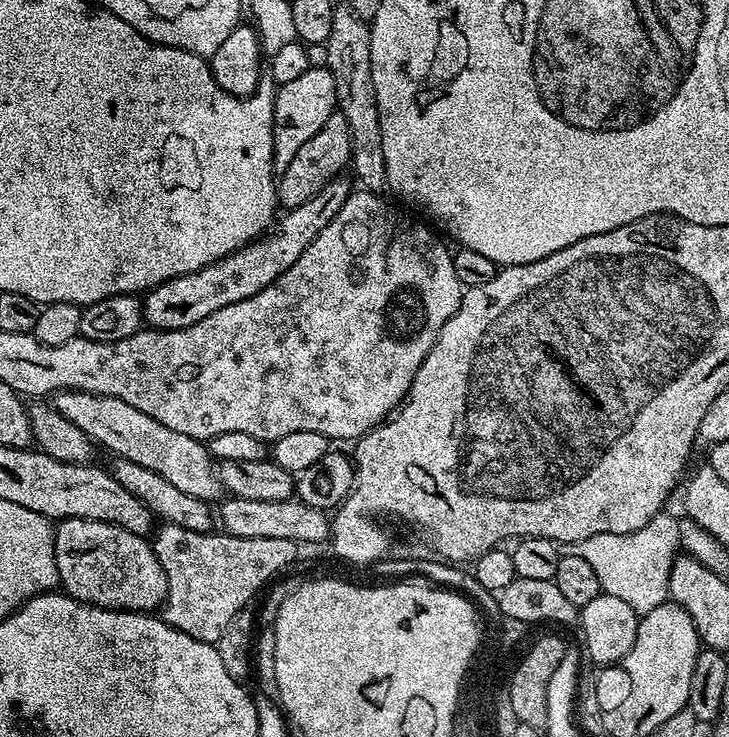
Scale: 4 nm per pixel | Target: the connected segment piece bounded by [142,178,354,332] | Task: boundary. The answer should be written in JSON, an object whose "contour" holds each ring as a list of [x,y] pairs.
{"contour":[[[344,178],[331,180],[312,200],[302,202],[302,206],[287,209],[263,234],[243,244],[222,260],[216,260],[197,272],[175,276],[154,288],[147,289],[143,297],[143,323],[152,330],[182,330],[202,322],[210,314],[230,306],[234,302],[242,302],[270,286],[330,226],[334,214],[342,210],[346,198],[354,191],[353,185],[348,185]]]}

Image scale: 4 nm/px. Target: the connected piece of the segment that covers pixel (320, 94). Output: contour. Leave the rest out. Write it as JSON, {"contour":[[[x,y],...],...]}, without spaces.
{"contour":[[[309,68],[292,81],[279,85],[275,89],[276,101],[270,104],[272,110],[272,167],[277,173],[290,166],[294,154],[298,154],[302,142],[310,142],[322,126],[326,126],[326,118],[337,111],[334,75],[326,68]]]}

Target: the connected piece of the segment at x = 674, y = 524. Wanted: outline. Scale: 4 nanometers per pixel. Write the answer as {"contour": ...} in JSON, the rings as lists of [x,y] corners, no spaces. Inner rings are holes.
{"contour":[[[661,510],[657,516],[650,518],[650,522],[646,522],[646,526],[642,526],[642,530],[634,530],[630,534],[594,534],[594,538],[586,538],[578,546],[578,555],[590,562],[594,574],[598,574],[601,589],[607,595],[622,598],[626,606],[630,606],[638,614],[643,614],[662,606],[669,599],[670,570],[681,547],[679,524],[677,517],[672,517],[668,510]]]}

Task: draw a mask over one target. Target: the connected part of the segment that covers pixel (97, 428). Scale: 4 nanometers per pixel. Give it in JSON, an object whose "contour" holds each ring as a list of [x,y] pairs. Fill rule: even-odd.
{"contour":[[[60,391],[55,395],[52,404],[57,412],[68,421],[74,422],[97,445],[102,444],[121,460],[138,462],[138,466],[146,466],[146,470],[162,474],[162,478],[178,486],[182,494],[190,494],[205,502],[212,502],[212,499],[215,501],[221,495],[217,465],[212,453],[201,441],[186,434],[178,434],[178,430],[170,430],[170,426],[162,426],[162,422],[150,418],[150,414],[142,414],[142,410],[136,410],[129,403],[112,396]]]}

